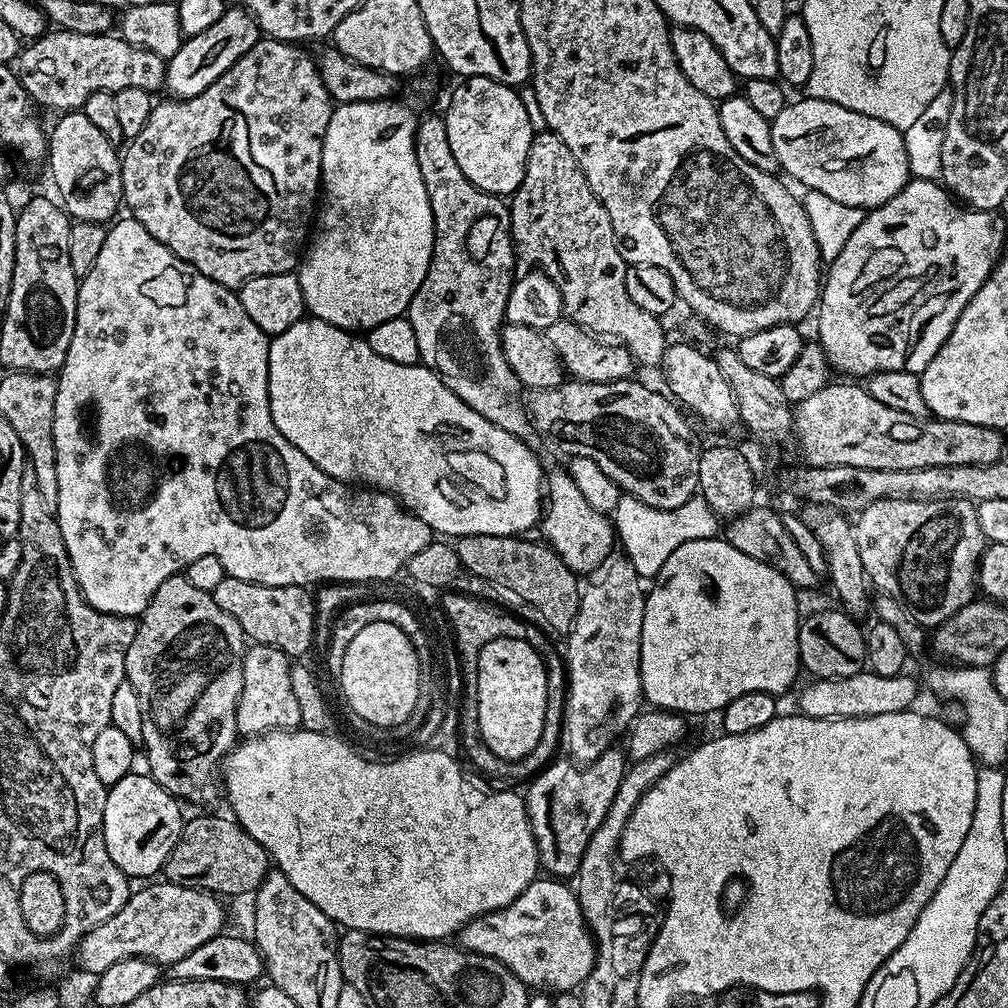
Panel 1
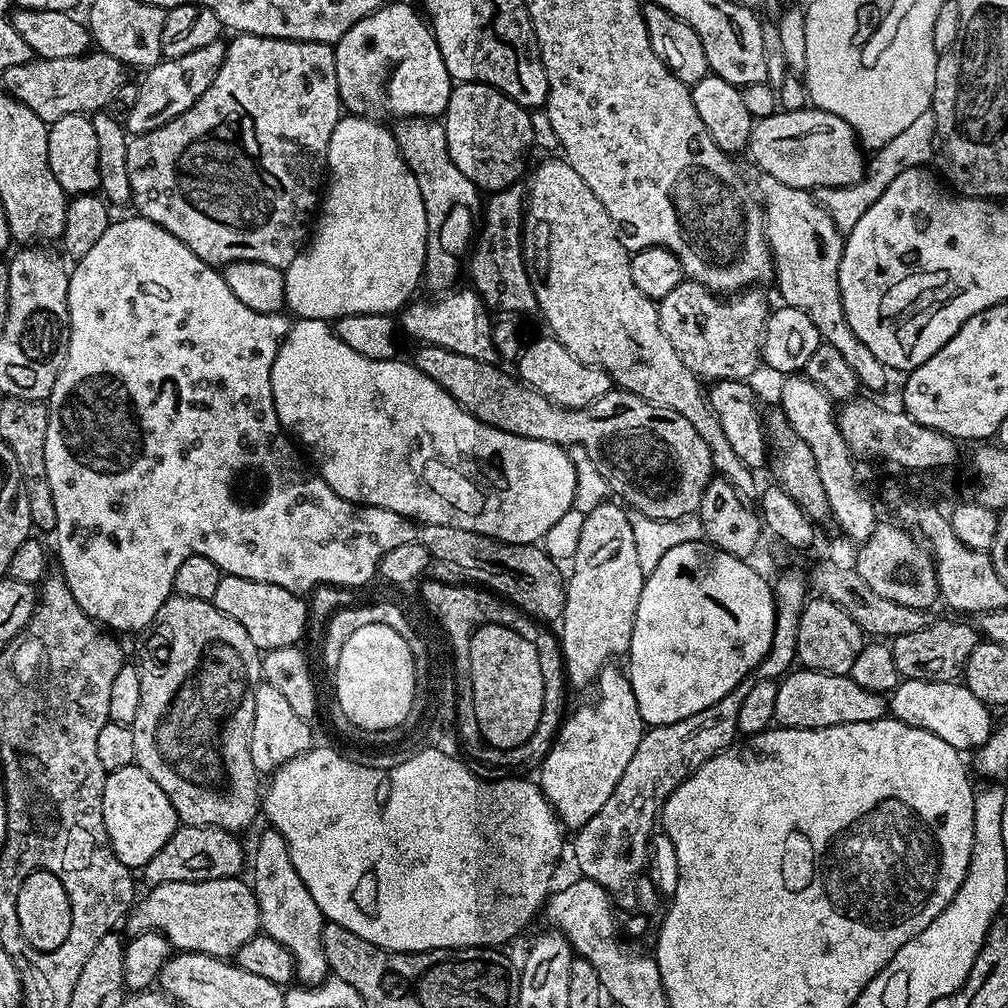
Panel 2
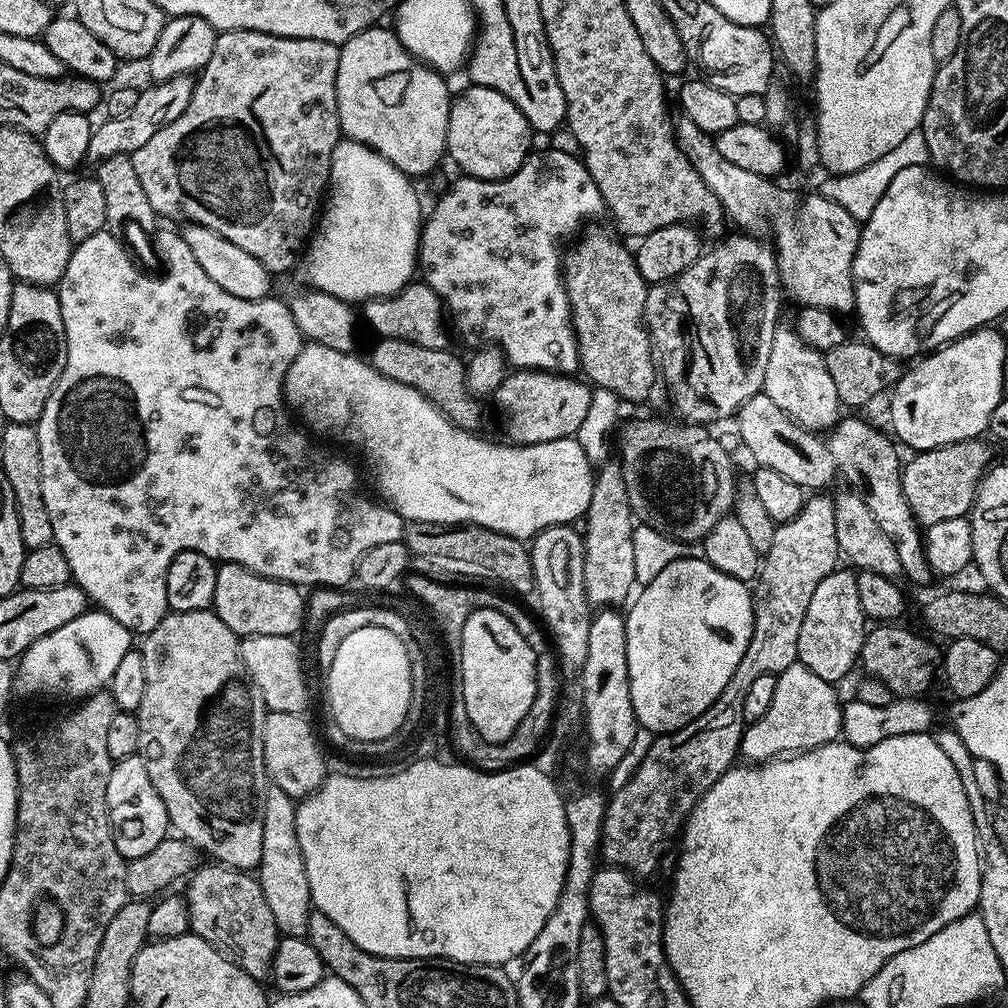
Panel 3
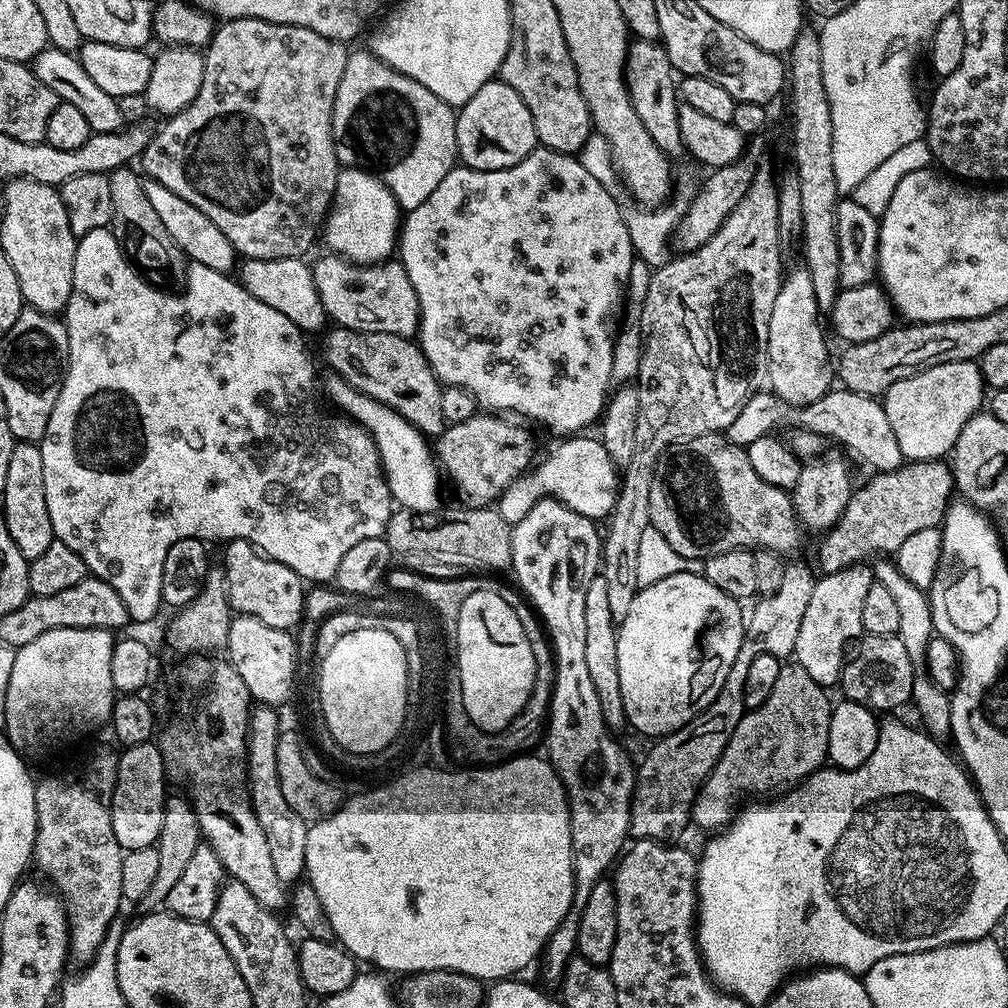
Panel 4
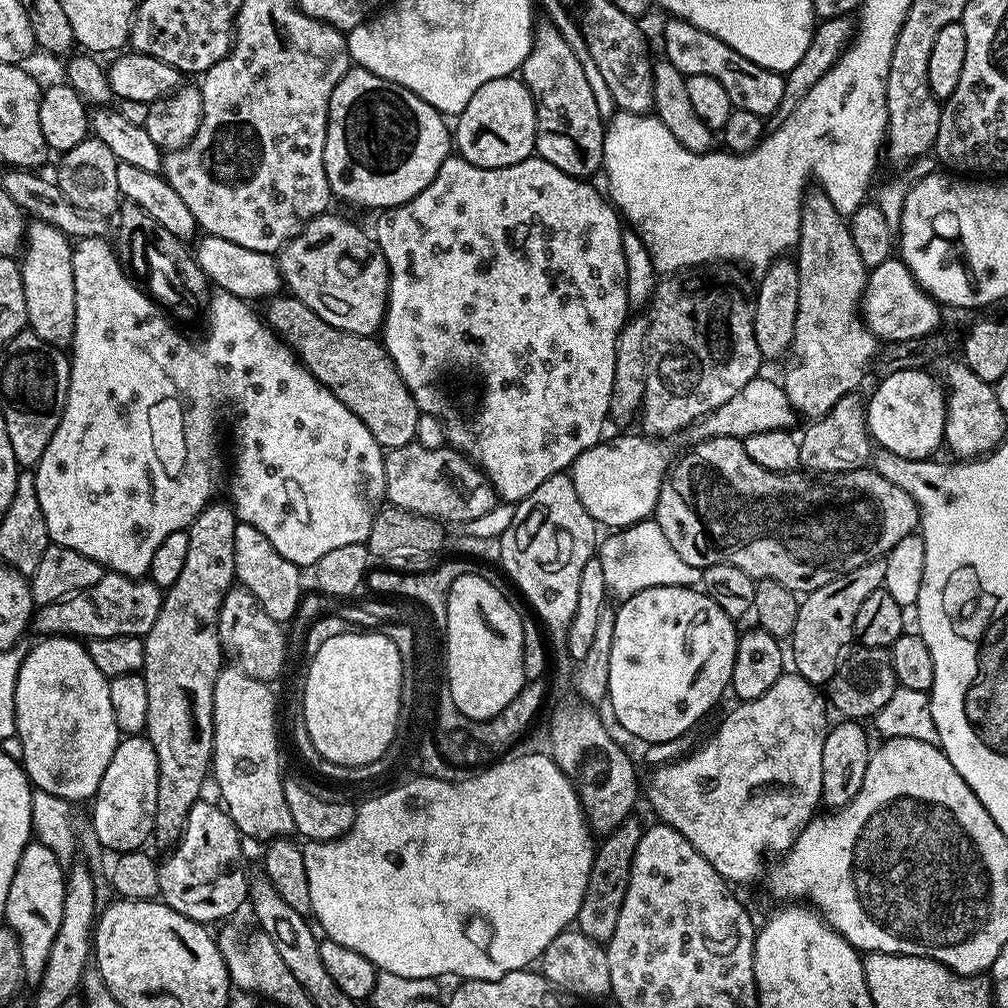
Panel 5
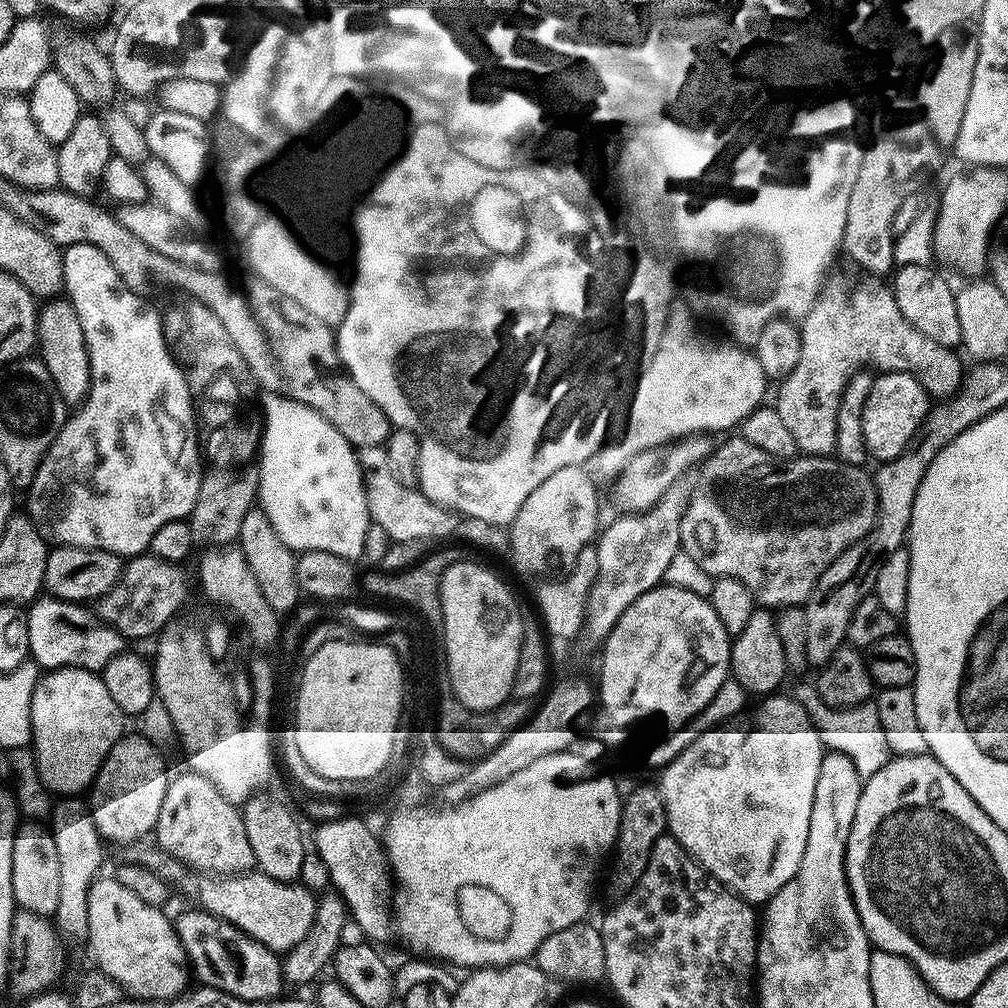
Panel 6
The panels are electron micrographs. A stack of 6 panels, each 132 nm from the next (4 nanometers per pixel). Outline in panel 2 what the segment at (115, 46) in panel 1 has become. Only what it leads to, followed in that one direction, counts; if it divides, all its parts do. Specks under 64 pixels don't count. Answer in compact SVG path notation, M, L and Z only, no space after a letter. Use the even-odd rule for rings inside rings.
M89 50L78 58L33 58L22 66L10 66L2 73L3 91L14 99L30 106L38 118L51 126L58 118L91 114L107 109L114 94L126 82L125 65L118 58L99 50Z

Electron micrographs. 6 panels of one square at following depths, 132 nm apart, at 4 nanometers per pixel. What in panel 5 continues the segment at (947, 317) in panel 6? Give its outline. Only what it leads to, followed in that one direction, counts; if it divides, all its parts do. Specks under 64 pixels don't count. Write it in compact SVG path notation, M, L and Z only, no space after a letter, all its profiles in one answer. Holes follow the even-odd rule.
M893 258L874 266L860 299L860 314L865 326L876 335L877 341L900 344L904 340L923 340L937 331L941 305L910 274L904 261Z

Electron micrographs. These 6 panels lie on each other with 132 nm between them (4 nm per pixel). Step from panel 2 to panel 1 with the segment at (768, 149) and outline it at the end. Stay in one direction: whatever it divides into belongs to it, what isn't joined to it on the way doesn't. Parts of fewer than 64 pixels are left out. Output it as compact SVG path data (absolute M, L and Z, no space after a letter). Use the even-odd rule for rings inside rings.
M793 99L784 107L782 114L778 114L778 118L770 121L774 154L785 177L793 176L798 183L805 184L805 189L826 194L842 206L865 210L890 202L894 194L898 194L908 185L908 155L901 129L890 126L878 118L870 118L870 114L858 114L858 110L838 106L832 100L803 99Z

